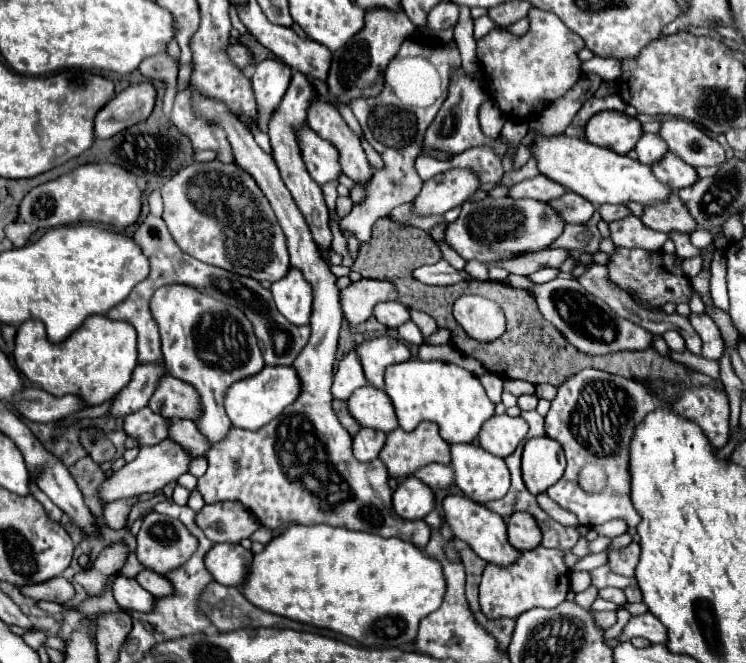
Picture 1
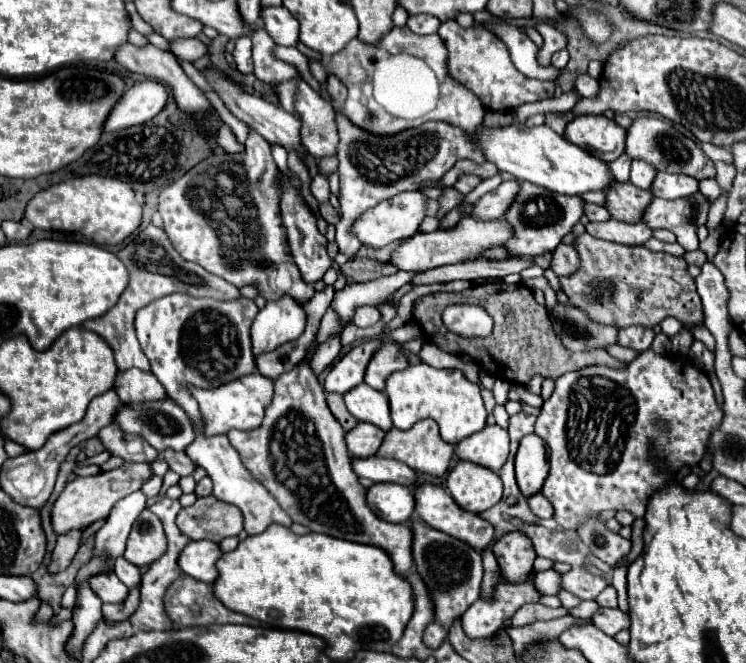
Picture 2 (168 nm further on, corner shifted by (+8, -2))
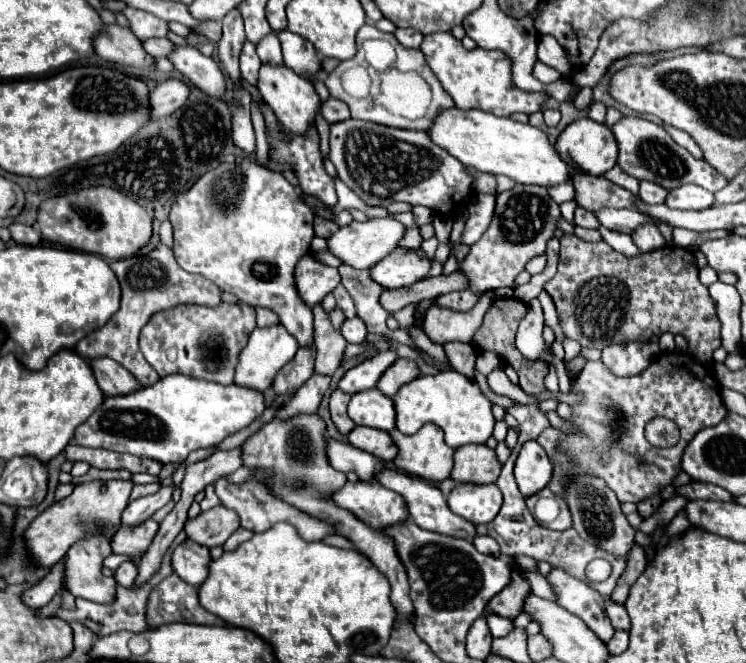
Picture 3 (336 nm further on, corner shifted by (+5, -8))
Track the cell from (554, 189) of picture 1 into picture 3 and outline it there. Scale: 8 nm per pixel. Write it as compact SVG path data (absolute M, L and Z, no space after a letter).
M475 194L469 200L469 220L465 224L465 232L463 232L463 244L475 244L483 232L487 232L489 224L491 224L491 216L495 212L495 194Z

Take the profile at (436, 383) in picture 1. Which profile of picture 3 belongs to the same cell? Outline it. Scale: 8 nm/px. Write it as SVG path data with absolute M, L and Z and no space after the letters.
M443 370L435 376L417 376L407 386L399 388L393 402L397 412L397 430L403 434L415 434L423 424L431 422L445 432L445 442L451 448L485 444L493 434L495 418L491 414L491 402L485 398L475 380L469 380L455 370Z

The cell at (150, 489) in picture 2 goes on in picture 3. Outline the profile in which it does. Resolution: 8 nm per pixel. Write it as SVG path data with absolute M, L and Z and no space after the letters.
M137 484L135 488L133 488L133 492L131 492L131 500L135 500L135 498L139 498L139 496L147 496L147 494L155 494L157 490L161 488L161 484Z

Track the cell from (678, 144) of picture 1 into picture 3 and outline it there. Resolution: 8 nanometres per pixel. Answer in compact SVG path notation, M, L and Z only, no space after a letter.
M623 116L623 120L619 120L611 130L619 144L617 164L623 168L623 172L635 176L637 180L651 180L667 190L683 184L697 184L709 192L717 192L727 184L727 180L705 160L693 158L683 146L679 146L661 124L649 122L639 116Z

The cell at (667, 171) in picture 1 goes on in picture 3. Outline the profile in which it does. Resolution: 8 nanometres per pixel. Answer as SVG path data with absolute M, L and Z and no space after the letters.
M685 184L671 190L665 200L669 208L679 208L679 210L703 210L711 208L713 202L715 202L713 194L695 184Z

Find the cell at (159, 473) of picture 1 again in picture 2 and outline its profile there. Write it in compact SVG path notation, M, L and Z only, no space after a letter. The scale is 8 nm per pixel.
M124 462L122 468L116 468L110 472L100 472L96 476L88 476L88 478L74 478L72 482L66 484L66 488L60 492L60 496L56 498L56 502L52 506L50 522L52 522L54 532L60 536L60 534L66 534L70 530L86 530L94 522L104 520L118 500L140 490L142 484L150 476L152 476L150 464L128 464L128 462Z

